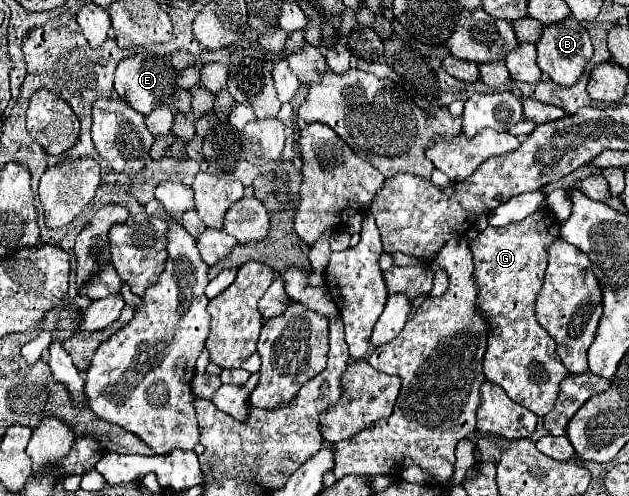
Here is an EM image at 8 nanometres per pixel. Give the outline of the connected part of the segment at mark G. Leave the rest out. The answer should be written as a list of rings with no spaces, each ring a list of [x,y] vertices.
[[[541,209],[519,223],[509,223],[505,227],[487,227],[481,231],[471,243],[471,253],[475,257],[475,283],[479,285],[479,309],[489,319],[489,347],[483,361],[485,381],[497,383],[505,389],[511,401],[527,407],[537,417],[543,417],[555,405],[555,397],[559,395],[559,385],[567,375],[559,355],[555,353],[557,343],[551,335],[537,323],[535,319],[535,299],[543,285],[543,275],[547,267],[547,249],[551,241],[559,237],[559,221],[549,209]]]

